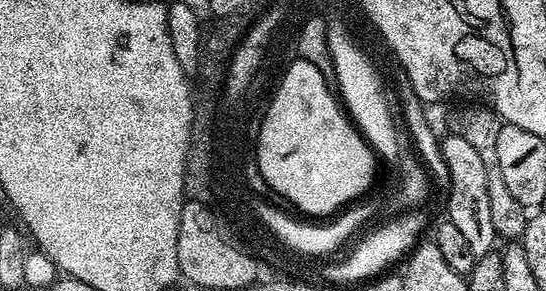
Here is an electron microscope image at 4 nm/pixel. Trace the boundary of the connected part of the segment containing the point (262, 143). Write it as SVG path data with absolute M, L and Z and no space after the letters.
M301 58L288 64L270 96L266 115L260 125L255 156L268 188L276 191L281 198L288 199L307 217L334 216L343 209L343 199L351 199L355 191L367 191L367 179L371 179L371 155L367 140L349 118L325 77L317 73L317 65L309 65L309 61Z

